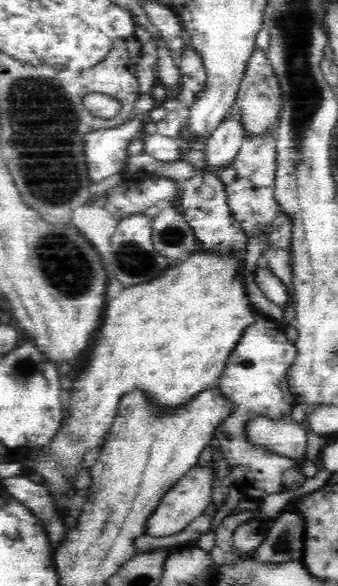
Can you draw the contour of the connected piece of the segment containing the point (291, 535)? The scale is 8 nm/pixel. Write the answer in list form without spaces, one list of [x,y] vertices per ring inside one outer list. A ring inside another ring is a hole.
[[[290,509],[282,513],[263,535],[261,542],[248,550],[246,561],[258,565],[286,565],[300,561],[301,521]]]

